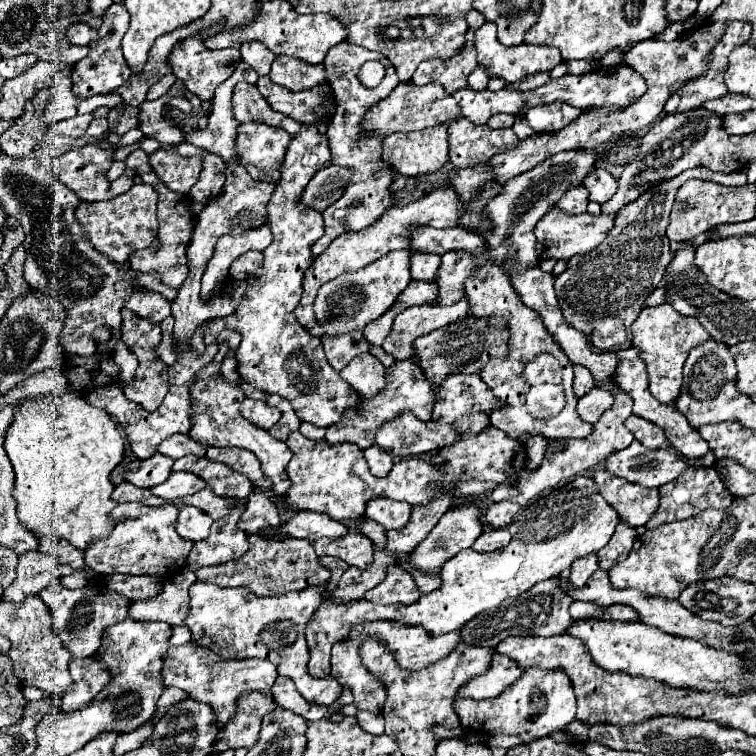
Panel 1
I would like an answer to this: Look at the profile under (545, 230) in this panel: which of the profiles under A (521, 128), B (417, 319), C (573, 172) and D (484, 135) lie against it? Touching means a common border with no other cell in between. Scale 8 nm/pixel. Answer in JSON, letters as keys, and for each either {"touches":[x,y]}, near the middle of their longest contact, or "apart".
{"A":"apart","B":"apart","C":{"touches":[535,235]},"D":"apart"}

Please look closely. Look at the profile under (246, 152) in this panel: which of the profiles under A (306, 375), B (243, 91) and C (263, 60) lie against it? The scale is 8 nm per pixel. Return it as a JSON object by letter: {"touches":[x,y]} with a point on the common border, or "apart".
{"A":{"touches":[283,159]},"B":{"touches":[268,124]},"C":"apart"}

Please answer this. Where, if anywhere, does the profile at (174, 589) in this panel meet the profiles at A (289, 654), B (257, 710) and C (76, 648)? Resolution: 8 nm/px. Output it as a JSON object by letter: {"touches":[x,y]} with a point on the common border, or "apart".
{"A":{"touches":[189,601]},"B":"apart","C":{"touches":[128,609]}}

